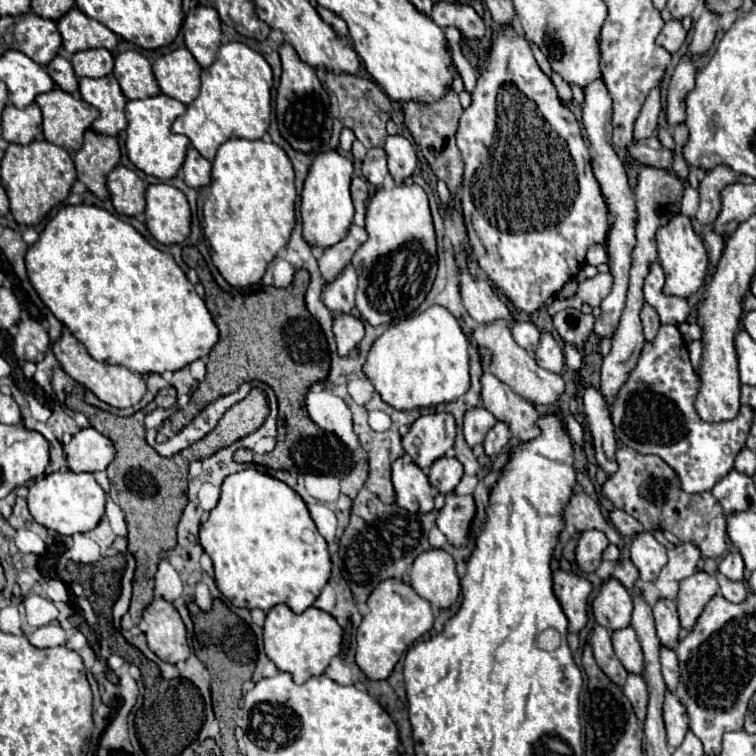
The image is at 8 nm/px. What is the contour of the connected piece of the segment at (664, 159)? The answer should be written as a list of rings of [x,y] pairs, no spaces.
[[[650,136],[644,140],[632,140],[628,146],[628,154],[630,154],[630,158],[634,158],[640,164],[672,168],[672,152],[660,150],[656,136]]]

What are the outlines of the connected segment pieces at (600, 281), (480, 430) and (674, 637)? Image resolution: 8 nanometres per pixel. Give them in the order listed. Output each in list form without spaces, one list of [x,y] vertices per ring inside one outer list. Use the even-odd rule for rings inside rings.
[[[596,274],[594,278],[580,282],[578,292],[576,292],[574,298],[562,300],[562,302],[560,302],[560,300],[558,300],[558,302],[554,300],[554,302],[550,304],[550,308],[548,308],[548,312],[550,312],[550,314],[556,314],[558,310],[564,310],[564,308],[568,308],[568,306],[580,308],[582,302],[586,302],[586,304],[590,304],[592,308],[596,308],[596,306],[600,306],[600,302],[610,294],[610,290],[612,290],[612,274]]]
[[[474,406],[464,414],[464,438],[468,442],[468,446],[476,446],[482,444],[486,438],[486,432],[496,424],[494,414],[490,414],[486,408],[482,406]]]
[[[658,600],[652,606],[652,610],[654,610],[656,630],[658,630],[658,638],[662,646],[674,650],[678,646],[678,630],[680,630],[676,604],[672,600]]]

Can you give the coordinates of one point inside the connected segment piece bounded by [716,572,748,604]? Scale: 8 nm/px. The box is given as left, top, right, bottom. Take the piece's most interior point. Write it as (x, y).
(735, 592)

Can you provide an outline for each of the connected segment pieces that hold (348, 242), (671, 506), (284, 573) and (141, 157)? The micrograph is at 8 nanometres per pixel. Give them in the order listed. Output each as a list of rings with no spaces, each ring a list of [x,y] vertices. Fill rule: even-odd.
[[[352,224],[344,240],[340,240],[338,244],[328,246],[324,250],[324,254],[318,260],[318,264],[320,264],[320,272],[322,272],[326,282],[332,282],[344,270],[344,266],[350,264],[352,254],[366,242],[366,238],[368,238],[366,230],[356,226],[356,224]]]
[[[630,448],[616,450],[618,472],[602,484],[602,494],[620,510],[634,516],[644,530],[668,530],[680,542],[690,542],[702,550],[706,558],[722,558],[726,552],[726,516],[720,502],[706,494],[686,494],[678,482],[678,474],[658,456],[644,456]]]
[[[256,468],[230,474],[224,480],[218,506],[200,526],[200,544],[214,562],[218,590],[238,608],[260,608],[268,612],[276,604],[286,604],[296,614],[302,614],[314,604],[330,578],[328,544],[318,534],[316,524],[310,518],[310,512],[300,494],[282,480],[258,472]]]
[[[158,94],[144,100],[128,100],[126,104],[126,152],[130,162],[146,172],[148,176],[156,176],[160,180],[174,178],[176,172],[182,168],[186,150],[190,146],[190,140],[186,136],[172,132],[172,122],[186,112],[186,106],[166,94]]]

